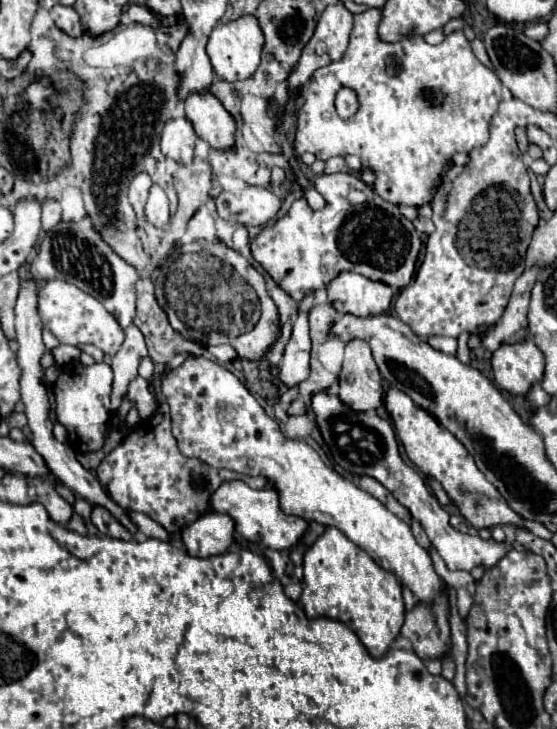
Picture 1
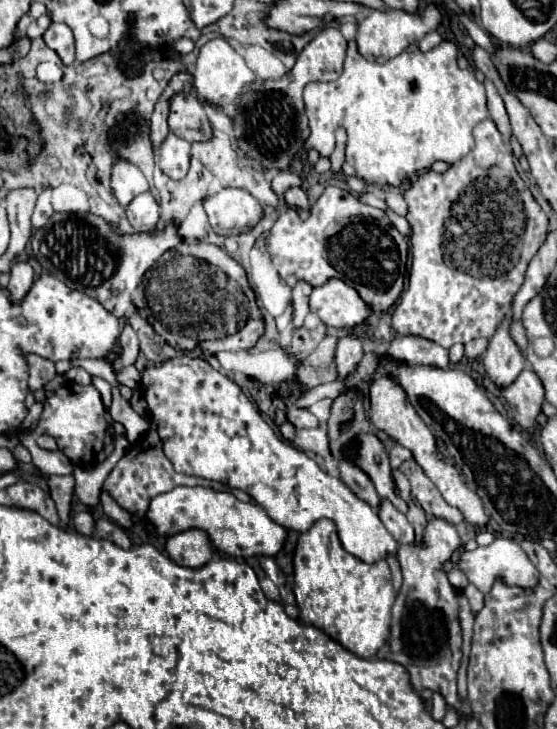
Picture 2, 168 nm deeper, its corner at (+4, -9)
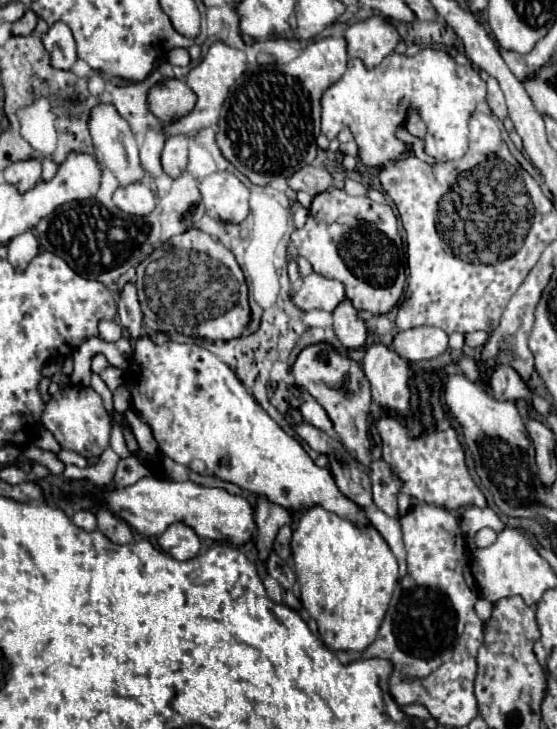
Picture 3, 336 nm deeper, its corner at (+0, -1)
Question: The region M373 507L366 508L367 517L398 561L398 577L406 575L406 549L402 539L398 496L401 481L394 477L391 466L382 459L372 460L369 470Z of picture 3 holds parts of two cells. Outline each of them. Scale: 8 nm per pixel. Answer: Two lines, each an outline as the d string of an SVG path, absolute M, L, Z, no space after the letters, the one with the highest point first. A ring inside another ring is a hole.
M382 459L372 460L369 470L373 507L395 519L400 519L398 496L401 481L394 477L391 466Z
M376 507L366 508L367 517L372 527L375 527L382 539L385 539L387 545L393 552L398 561L398 577L403 578L406 575L406 549L402 539L402 528L400 521L393 517L388 517L383 511Z

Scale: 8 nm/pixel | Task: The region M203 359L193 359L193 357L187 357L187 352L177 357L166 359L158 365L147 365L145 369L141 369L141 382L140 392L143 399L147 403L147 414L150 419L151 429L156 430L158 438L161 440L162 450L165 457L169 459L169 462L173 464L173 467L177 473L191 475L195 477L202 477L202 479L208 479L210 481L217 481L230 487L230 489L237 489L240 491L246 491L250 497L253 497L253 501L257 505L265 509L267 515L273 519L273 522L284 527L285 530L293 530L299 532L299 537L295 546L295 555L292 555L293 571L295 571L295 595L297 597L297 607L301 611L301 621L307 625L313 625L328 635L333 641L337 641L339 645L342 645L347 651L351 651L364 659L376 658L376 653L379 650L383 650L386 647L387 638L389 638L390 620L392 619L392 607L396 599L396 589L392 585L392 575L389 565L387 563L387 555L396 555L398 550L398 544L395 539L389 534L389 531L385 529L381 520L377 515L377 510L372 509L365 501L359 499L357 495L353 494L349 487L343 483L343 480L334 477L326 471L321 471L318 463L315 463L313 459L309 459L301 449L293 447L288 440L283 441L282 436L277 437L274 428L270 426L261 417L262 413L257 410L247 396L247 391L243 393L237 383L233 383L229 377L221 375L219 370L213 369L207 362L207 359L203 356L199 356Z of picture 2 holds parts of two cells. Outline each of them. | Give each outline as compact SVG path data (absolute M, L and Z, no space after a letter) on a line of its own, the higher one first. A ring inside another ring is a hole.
M184 352L158 365L145 364L145 369L141 369L139 390L147 403L151 429L156 430L163 453L173 464L175 471L221 482L232 490L246 491L257 505L265 509L273 522L285 530L300 534L308 531L319 519L331 519L343 548L365 563L386 559L390 554L396 555L397 541L379 520L377 510L353 494L342 479L321 471L319 464L309 459L301 449L293 447L288 440L283 441L282 436L277 437L274 428L264 421L262 413L246 396L247 391L243 393L237 383L213 369L205 357L199 357L203 359L187 357L187 352Z
M331 519L315 521L308 531L299 534L295 555L292 555L295 571L295 595L297 607L301 611L301 621L313 625L337 641L347 651L364 659L376 658L376 653L386 647L389 638L392 607L396 599L396 589L392 585L392 575L386 559L365 563L343 548L335 523Z

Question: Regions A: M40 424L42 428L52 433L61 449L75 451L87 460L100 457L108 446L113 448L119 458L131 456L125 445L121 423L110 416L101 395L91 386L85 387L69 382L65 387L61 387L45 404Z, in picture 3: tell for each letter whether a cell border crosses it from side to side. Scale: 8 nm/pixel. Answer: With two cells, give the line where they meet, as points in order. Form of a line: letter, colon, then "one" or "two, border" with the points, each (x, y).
A: two, border (112, 418), (109, 436), (110, 445)

